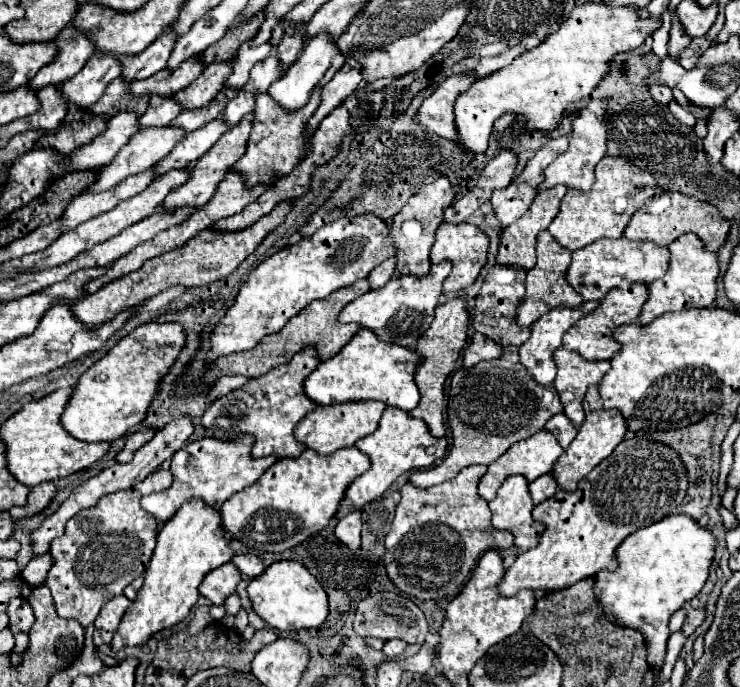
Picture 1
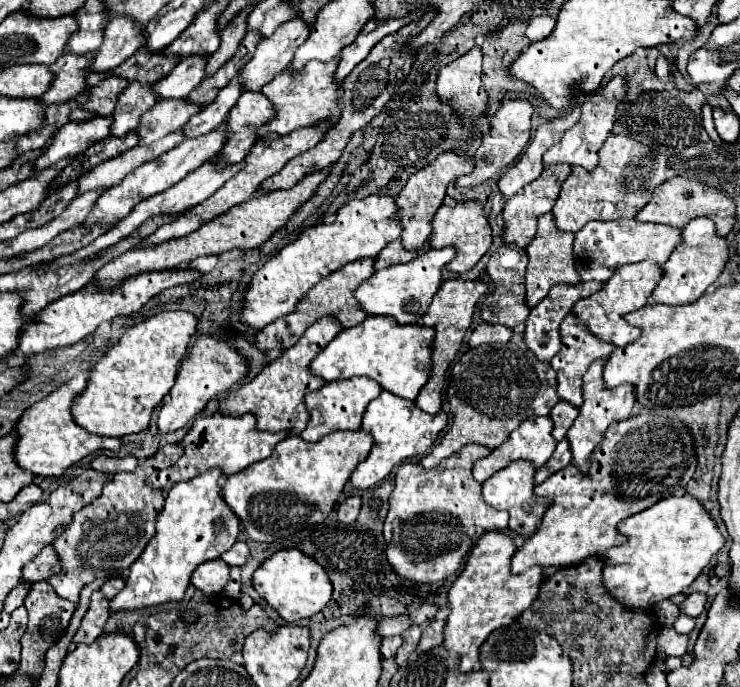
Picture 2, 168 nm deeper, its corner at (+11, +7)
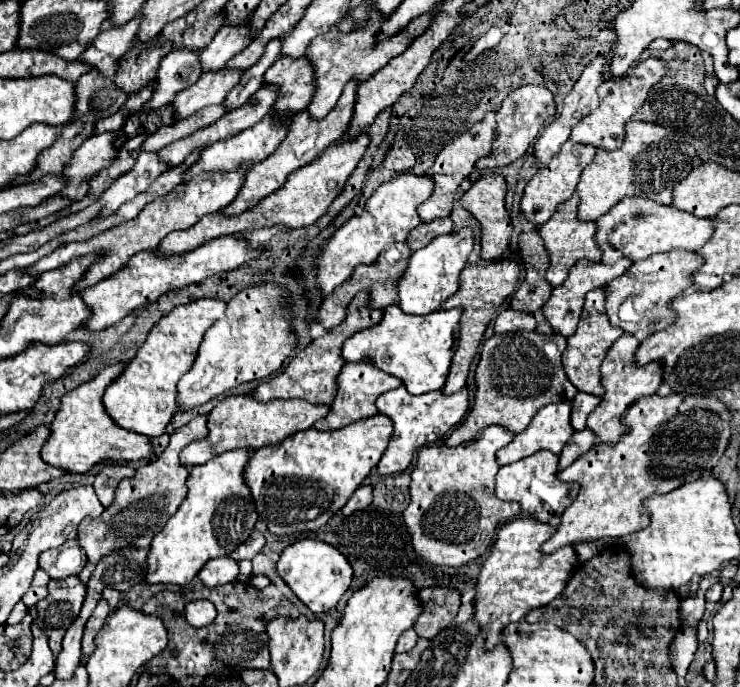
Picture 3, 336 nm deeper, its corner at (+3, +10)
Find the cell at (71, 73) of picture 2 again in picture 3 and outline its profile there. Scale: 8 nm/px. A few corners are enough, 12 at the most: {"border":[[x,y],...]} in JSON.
{"border":[[135,16],[125,26],[103,30],[79,60],[103,76],[117,74],[117,62],[137,34]]}

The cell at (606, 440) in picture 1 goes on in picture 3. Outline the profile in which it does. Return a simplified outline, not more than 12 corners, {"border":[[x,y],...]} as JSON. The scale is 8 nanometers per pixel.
{"border":[[623,334],[601,364],[605,394],[587,418],[615,444],[621,418],[663,382],[661,362],[635,364],[639,338]]}

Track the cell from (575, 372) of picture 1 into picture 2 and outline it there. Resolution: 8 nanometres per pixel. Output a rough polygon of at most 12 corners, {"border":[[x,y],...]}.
{"border":[[573,315],[561,323],[551,361],[557,395],[581,407],[581,377],[615,345],[597,339]]}

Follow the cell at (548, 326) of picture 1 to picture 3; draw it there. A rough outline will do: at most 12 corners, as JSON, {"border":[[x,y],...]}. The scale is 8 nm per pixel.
{"border":[[581,260],[543,306],[553,332],[571,336],[589,290],[633,264]]}

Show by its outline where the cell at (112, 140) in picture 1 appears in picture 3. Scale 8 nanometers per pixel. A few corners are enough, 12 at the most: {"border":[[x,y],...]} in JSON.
{"border":[[169,52],[157,72],[153,98],[143,106],[157,110],[197,82],[199,52]]}

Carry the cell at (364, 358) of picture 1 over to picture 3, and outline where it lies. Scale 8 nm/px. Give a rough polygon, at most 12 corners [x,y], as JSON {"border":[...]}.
{"border":[[397,304],[351,336],[369,360],[411,394],[445,386],[461,308],[427,316]]}

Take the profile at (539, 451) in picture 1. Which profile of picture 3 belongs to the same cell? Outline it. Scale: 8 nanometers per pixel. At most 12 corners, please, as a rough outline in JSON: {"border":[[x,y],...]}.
{"border":[[571,404],[543,406],[497,452],[499,466],[537,450],[559,454],[575,432]]}

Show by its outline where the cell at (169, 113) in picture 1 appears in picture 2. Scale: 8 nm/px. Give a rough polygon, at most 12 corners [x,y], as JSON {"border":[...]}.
{"border":[[187,57],[153,85],[159,99],[183,99],[205,77],[205,57]]}

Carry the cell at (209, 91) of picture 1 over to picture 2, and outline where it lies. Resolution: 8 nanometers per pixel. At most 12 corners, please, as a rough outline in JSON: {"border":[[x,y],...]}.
{"border":[[243,11],[223,29],[219,49],[209,55],[205,73],[213,75],[235,55],[245,37]]}

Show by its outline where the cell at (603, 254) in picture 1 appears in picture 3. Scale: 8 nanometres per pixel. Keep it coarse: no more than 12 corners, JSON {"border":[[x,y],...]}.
{"border":[[649,198],[597,220],[603,262],[699,250],[713,222]]}

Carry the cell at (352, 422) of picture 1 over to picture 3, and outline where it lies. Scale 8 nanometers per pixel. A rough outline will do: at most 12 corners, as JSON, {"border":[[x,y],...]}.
{"border":[[347,362],[317,430],[377,414],[375,400],[403,382],[371,362]]}

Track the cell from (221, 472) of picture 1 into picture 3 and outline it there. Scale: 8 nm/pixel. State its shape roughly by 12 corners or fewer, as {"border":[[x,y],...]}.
{"border":[[227,396],[209,436],[181,452],[199,466],[237,448],[277,444],[325,418],[331,406]]}

